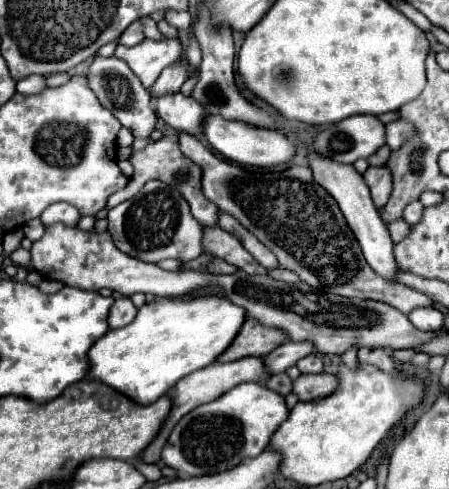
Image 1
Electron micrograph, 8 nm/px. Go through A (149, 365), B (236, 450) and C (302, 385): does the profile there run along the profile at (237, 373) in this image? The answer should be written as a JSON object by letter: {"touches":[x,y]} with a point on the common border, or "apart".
{"A":{"touches":[191,373]},"B":{"touches":[201,405]},"C":"apart"}

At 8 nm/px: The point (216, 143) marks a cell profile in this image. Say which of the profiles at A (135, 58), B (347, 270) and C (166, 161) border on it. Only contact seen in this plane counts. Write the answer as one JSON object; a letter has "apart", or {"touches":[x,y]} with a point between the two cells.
{"A":"apart","B":{"touches":[230,160]},"C":"apart"}

